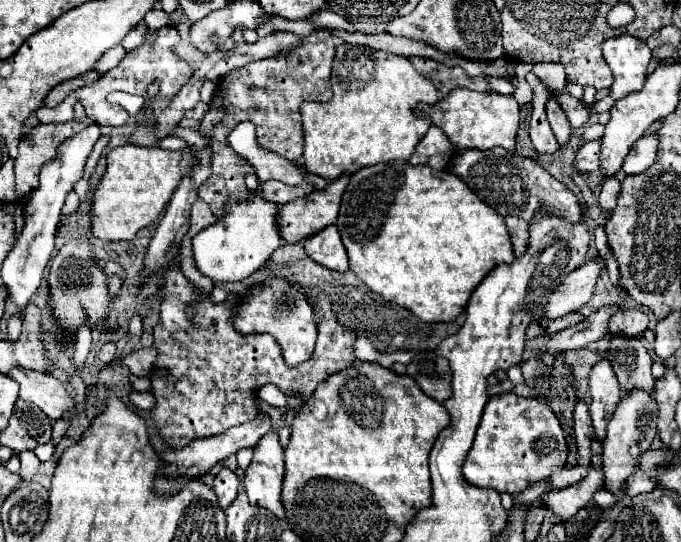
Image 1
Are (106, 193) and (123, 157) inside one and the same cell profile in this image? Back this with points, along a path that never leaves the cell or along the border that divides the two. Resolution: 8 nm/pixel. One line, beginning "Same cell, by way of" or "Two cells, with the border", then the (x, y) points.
Same cell, by way of (112, 195), (137, 180)

